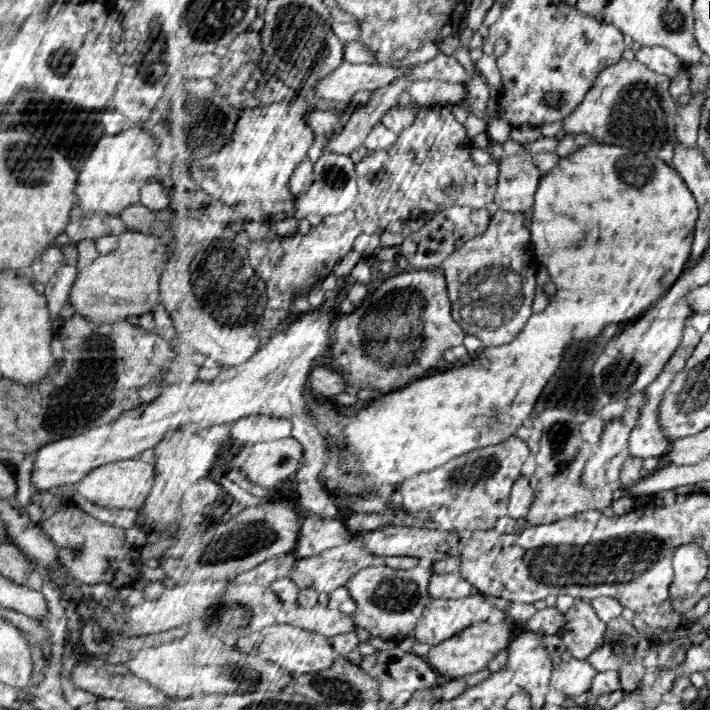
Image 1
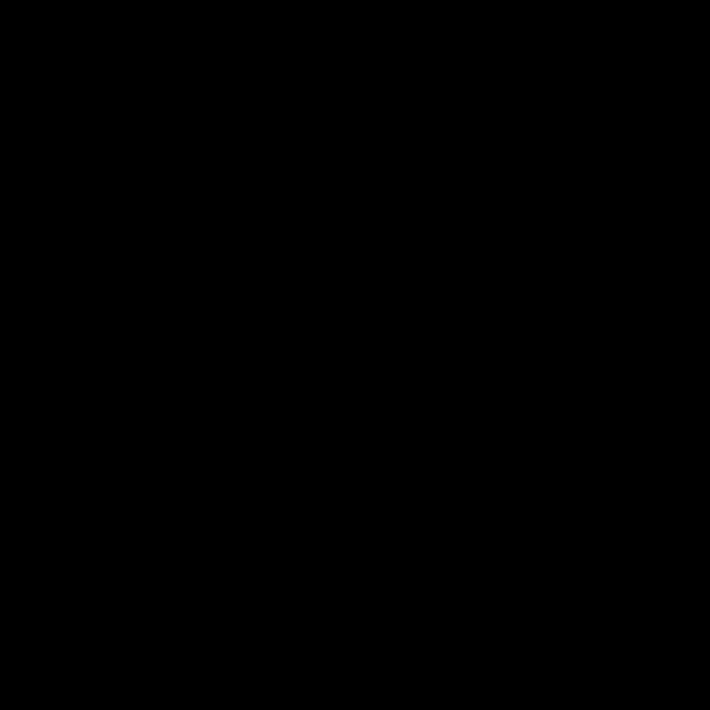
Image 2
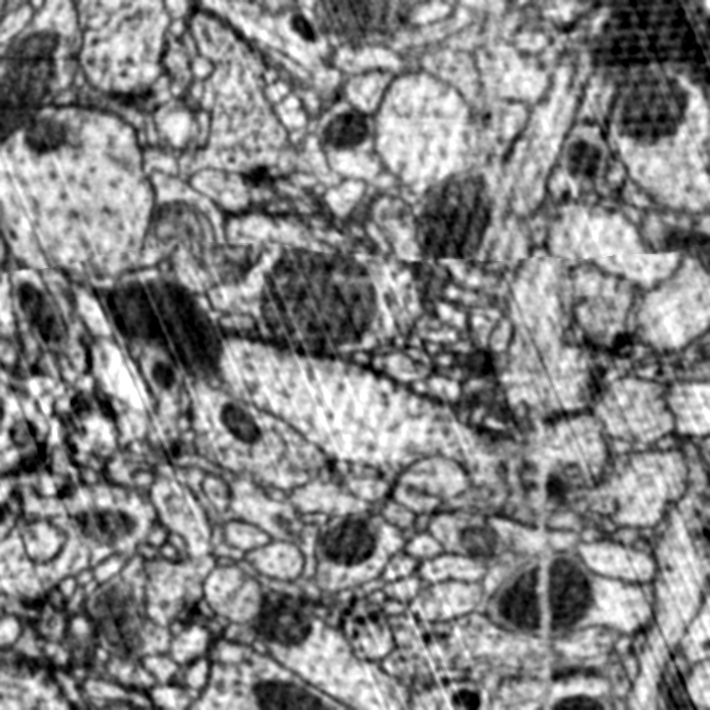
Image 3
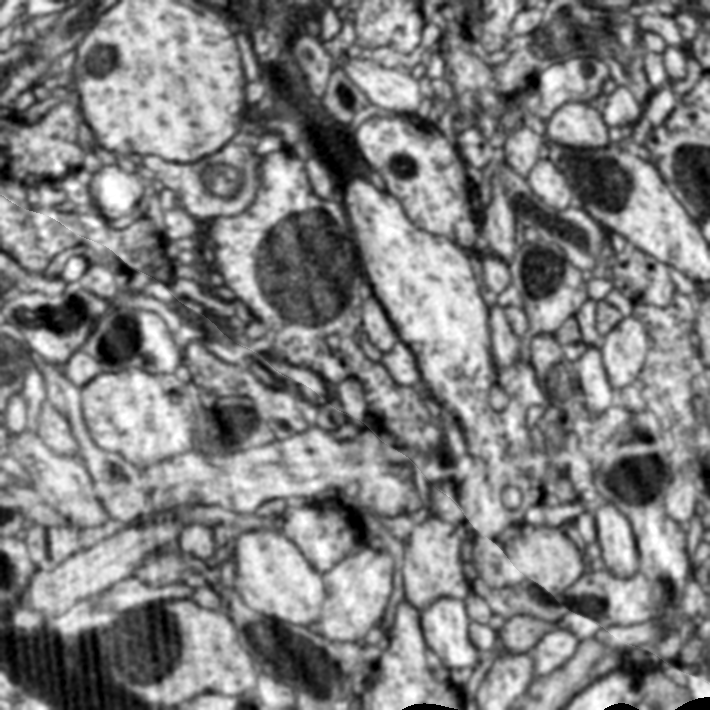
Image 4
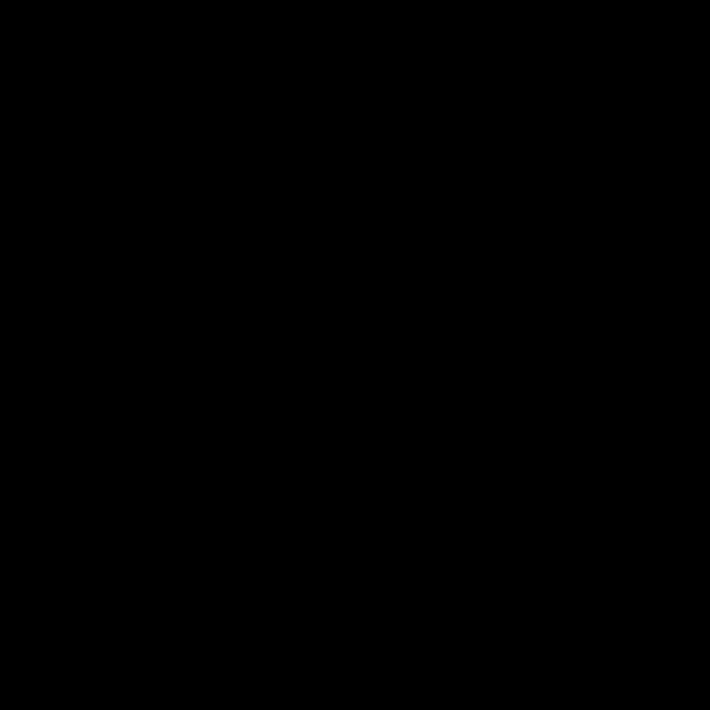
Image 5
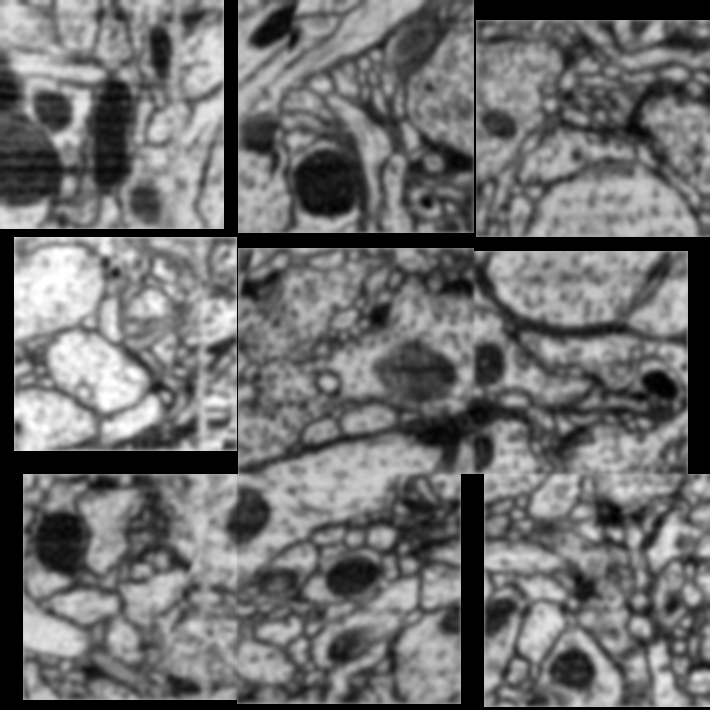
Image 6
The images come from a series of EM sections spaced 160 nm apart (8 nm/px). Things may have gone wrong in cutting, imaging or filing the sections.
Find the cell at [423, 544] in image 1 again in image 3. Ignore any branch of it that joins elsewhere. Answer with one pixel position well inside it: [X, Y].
[100, 518]

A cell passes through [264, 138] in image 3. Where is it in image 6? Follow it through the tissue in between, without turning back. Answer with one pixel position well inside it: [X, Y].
[467, 98]

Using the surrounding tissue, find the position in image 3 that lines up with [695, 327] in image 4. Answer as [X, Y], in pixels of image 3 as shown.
[431, 675]

